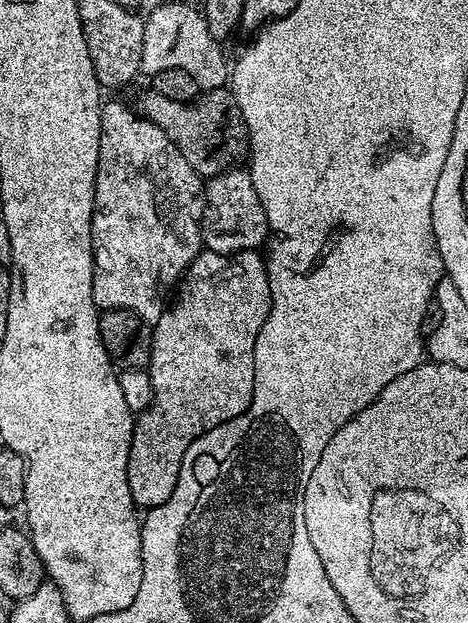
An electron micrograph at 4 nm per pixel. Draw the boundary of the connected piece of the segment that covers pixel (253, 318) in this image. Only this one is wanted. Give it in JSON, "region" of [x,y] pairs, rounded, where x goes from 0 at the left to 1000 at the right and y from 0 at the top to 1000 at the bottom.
{"region":[[[438,400],[425,403],[378,456],[376,478],[325,520],[316,591],[325,644],[318,657],[286,674],[274,727],[274,785],[288,815],[350,811],[350,804],[368,798],[368,785],[376,785],[402,714],[438,692],[513,669],[534,655],[543,629],[547,541],[577,501],[577,440],[568,435],[571,417],[556,411],[551,403],[511,403],[506,409],[472,409]]]}

